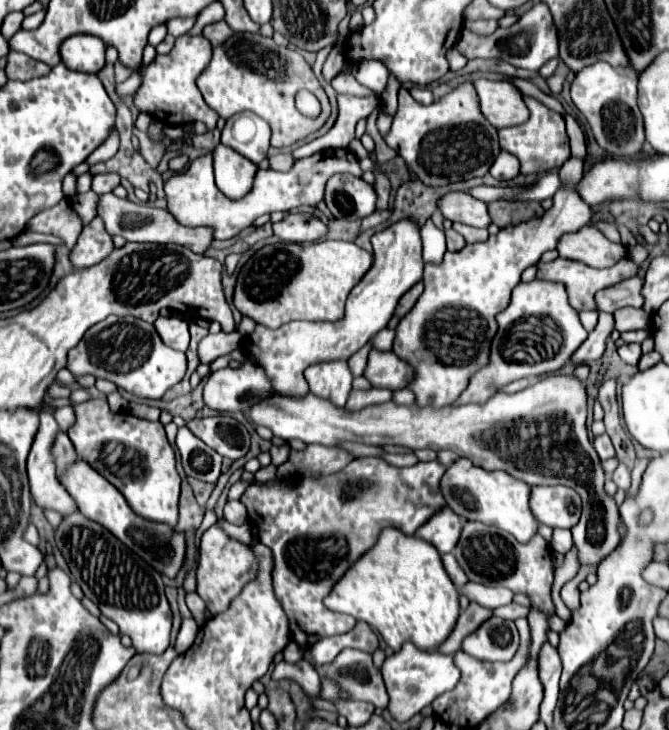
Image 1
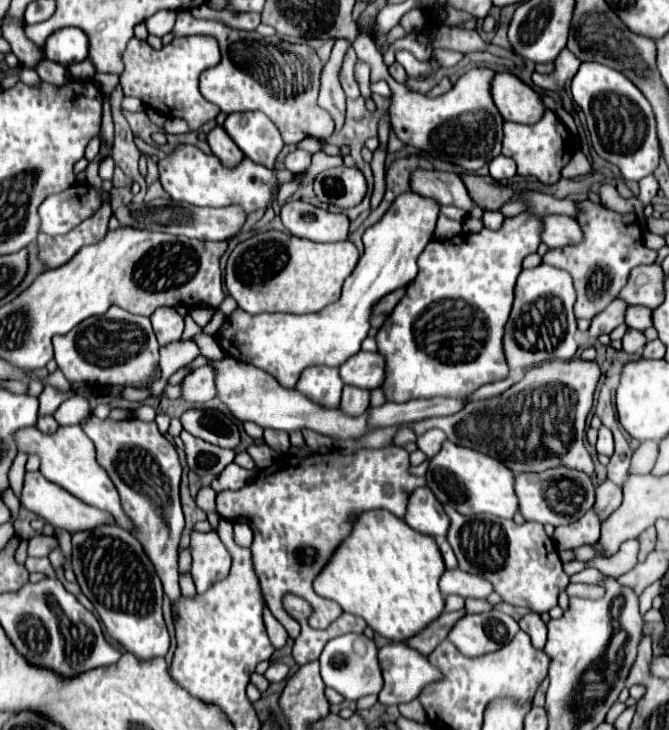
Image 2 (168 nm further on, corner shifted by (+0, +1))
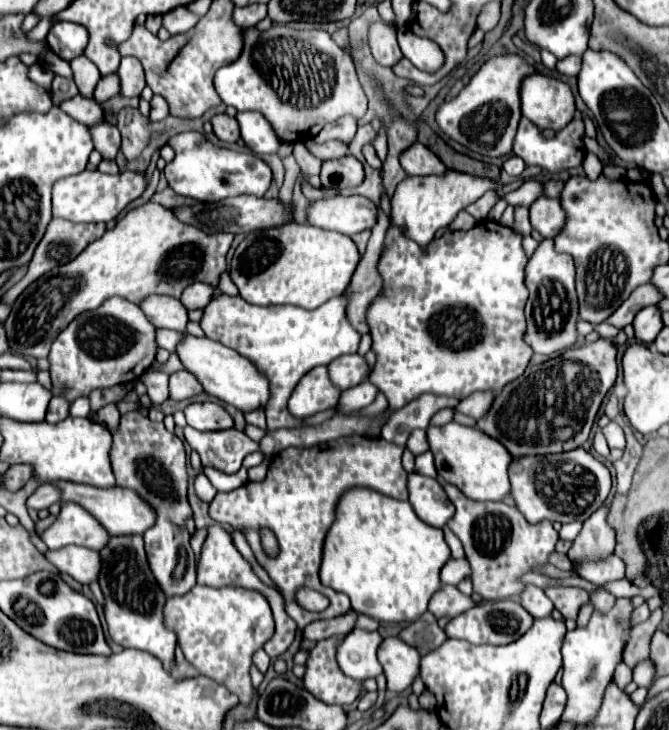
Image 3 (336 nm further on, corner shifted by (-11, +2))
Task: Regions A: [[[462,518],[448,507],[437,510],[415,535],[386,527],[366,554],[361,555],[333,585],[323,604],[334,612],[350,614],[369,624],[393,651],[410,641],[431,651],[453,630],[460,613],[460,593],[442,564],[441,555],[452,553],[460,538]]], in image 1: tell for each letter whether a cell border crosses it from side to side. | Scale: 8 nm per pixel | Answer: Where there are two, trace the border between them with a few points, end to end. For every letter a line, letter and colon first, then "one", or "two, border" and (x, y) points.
A: two, border (413, 535), (428, 541), (440, 555)

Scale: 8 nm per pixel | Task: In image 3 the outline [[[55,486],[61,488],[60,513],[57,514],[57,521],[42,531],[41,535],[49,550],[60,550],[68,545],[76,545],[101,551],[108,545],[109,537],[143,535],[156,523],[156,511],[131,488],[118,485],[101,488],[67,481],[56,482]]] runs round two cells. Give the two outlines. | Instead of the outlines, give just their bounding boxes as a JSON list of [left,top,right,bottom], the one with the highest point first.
[[55,481,157,536],[41,503,109,551]]

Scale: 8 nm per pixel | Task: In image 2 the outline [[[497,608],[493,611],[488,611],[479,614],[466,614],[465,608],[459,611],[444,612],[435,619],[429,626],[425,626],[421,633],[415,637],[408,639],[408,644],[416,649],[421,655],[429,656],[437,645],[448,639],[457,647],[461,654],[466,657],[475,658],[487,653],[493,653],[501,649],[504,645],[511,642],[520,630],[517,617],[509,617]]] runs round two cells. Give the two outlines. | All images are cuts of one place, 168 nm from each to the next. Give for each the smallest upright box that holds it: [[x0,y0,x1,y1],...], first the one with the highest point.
[[408,608,465,656],[448,610,520,658]]

